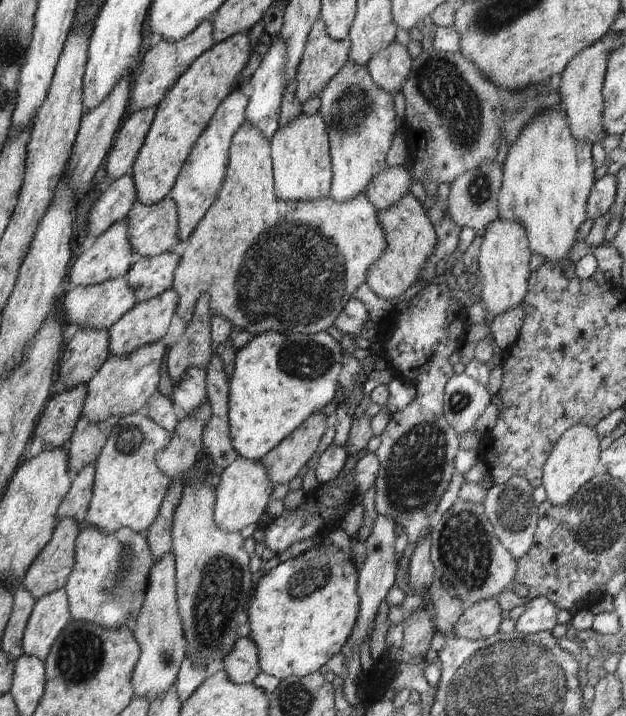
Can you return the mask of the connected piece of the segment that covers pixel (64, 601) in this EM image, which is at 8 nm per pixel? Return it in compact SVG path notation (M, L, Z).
M64 588L46 594L36 601L22 640L27 656L46 661L50 648L71 620L68 598Z

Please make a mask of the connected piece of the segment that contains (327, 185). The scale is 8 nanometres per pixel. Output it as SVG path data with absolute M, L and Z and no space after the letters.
M319 113L313 116L302 114L294 122L280 126L272 140L269 140L271 147L271 166L273 169L274 196L284 202L306 202L308 200L322 200L328 198L332 186L332 162L330 157L329 138L326 132L326 124Z

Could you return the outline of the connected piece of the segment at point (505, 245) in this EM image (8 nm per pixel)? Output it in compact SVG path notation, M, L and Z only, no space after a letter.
M494 220L481 233L484 237L480 248L478 280L482 284L481 304L492 316L520 307L528 293L531 252L526 230L516 220Z

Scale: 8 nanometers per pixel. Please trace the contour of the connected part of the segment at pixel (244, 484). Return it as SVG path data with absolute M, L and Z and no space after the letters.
M243 457L234 460L220 478L216 492L216 506L214 506L214 522L224 532L240 532L250 524L257 524L265 514L273 493L272 486L266 468L260 461L244 459Z

